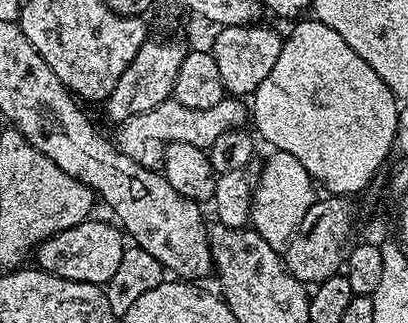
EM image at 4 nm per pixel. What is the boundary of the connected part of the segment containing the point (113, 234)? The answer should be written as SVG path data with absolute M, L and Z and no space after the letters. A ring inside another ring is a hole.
M90 218L79 226L71 226L71 230L47 238L35 250L36 267L75 282L107 285L123 259L127 240L116 223L97 219Z

